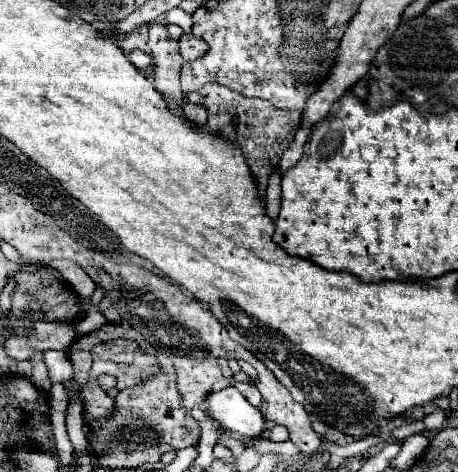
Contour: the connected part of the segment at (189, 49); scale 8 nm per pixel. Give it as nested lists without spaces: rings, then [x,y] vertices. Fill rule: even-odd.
[[[184,33],[180,39],[180,53],[184,57],[184,61],[194,61],[198,57],[202,57],[208,51],[208,45],[204,39],[192,35],[192,33]]]

